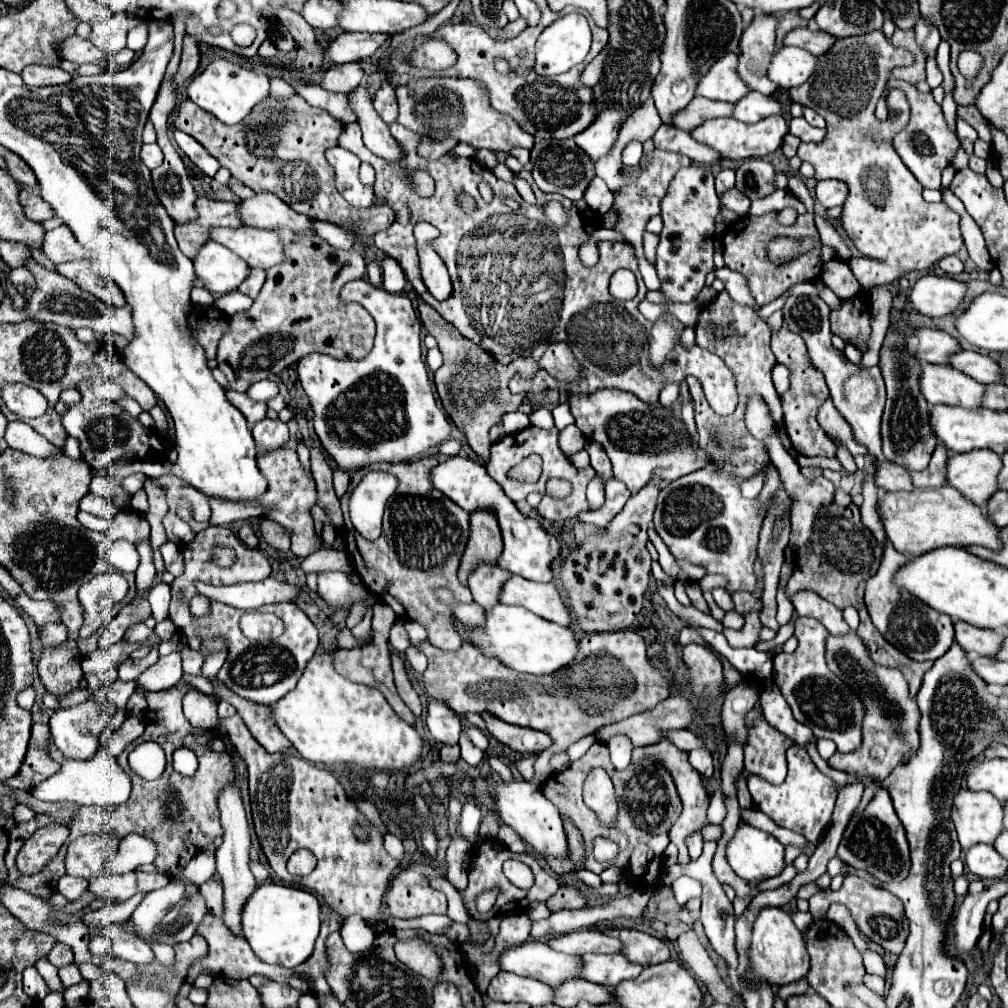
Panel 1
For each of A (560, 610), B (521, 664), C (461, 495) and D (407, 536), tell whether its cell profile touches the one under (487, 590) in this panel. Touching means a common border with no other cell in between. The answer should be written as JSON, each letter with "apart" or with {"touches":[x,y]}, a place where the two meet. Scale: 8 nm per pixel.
{"A":{"touches":[502,588]},"B":{"touches":[492,607]},"C":{"touches":[504,569]},"D":{"touches":[470,592]}}

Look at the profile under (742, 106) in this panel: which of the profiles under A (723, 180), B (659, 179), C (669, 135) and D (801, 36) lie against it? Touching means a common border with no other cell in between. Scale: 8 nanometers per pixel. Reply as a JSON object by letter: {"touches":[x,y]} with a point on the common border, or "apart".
{"A":"apart","B":"apart","C":"apart","D":"apart"}

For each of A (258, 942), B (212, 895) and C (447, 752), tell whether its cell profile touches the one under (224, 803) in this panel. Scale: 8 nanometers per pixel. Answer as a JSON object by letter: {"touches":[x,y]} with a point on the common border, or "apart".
{"A":{"touches":[242,910]},"B":{"touches":[222,898]},"C":"apart"}

